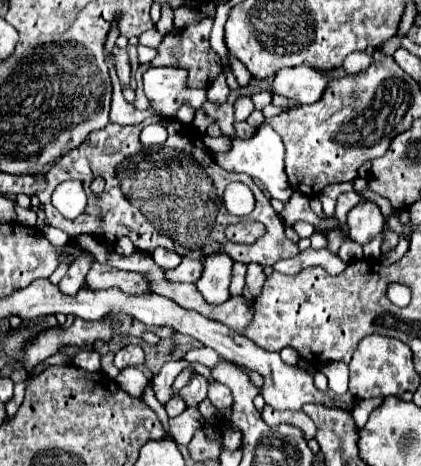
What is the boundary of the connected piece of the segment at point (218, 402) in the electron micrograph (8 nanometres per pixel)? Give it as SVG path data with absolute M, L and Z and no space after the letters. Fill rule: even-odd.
M210 383L208 389L208 399L212 401L212 405L220 411L220 409L230 409L232 407L232 395L230 389L222 383Z

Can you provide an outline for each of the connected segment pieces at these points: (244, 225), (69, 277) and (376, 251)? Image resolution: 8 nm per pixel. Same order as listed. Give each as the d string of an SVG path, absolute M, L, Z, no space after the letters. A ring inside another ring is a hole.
M244 219L236 225L228 225L224 229L224 235L228 241L232 243L244 243L244 245L252 245L256 243L262 235L266 233L266 227L258 221L250 221L250 219Z
M88 253L88 255L82 255L80 259L76 259L76 261L70 265L68 273L62 277L62 281L58 283L58 289L60 289L64 295L76 295L76 293L82 289L82 285L84 285L84 277L86 277L86 273L88 273L92 261L94 261L94 257L92 257L90 253Z
M382 235L374 237L370 243L364 245L364 257L366 259L380 259L380 245L382 245Z

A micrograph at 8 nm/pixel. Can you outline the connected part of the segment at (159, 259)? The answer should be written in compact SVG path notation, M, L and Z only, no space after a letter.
M162 247L154 249L154 251L152 251L152 257L154 257L154 261L156 261L164 271L166 271L166 269L174 269L174 267L178 267L178 263L180 263L180 255L178 255L178 253L168 251L168 249L162 249Z

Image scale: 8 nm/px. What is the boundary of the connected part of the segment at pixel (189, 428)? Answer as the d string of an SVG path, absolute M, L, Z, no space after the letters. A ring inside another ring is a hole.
M186 409L182 415L178 415L170 421L170 431L172 431L178 445L188 445L190 439L194 437L196 429L202 423L204 423L204 419L198 409Z

